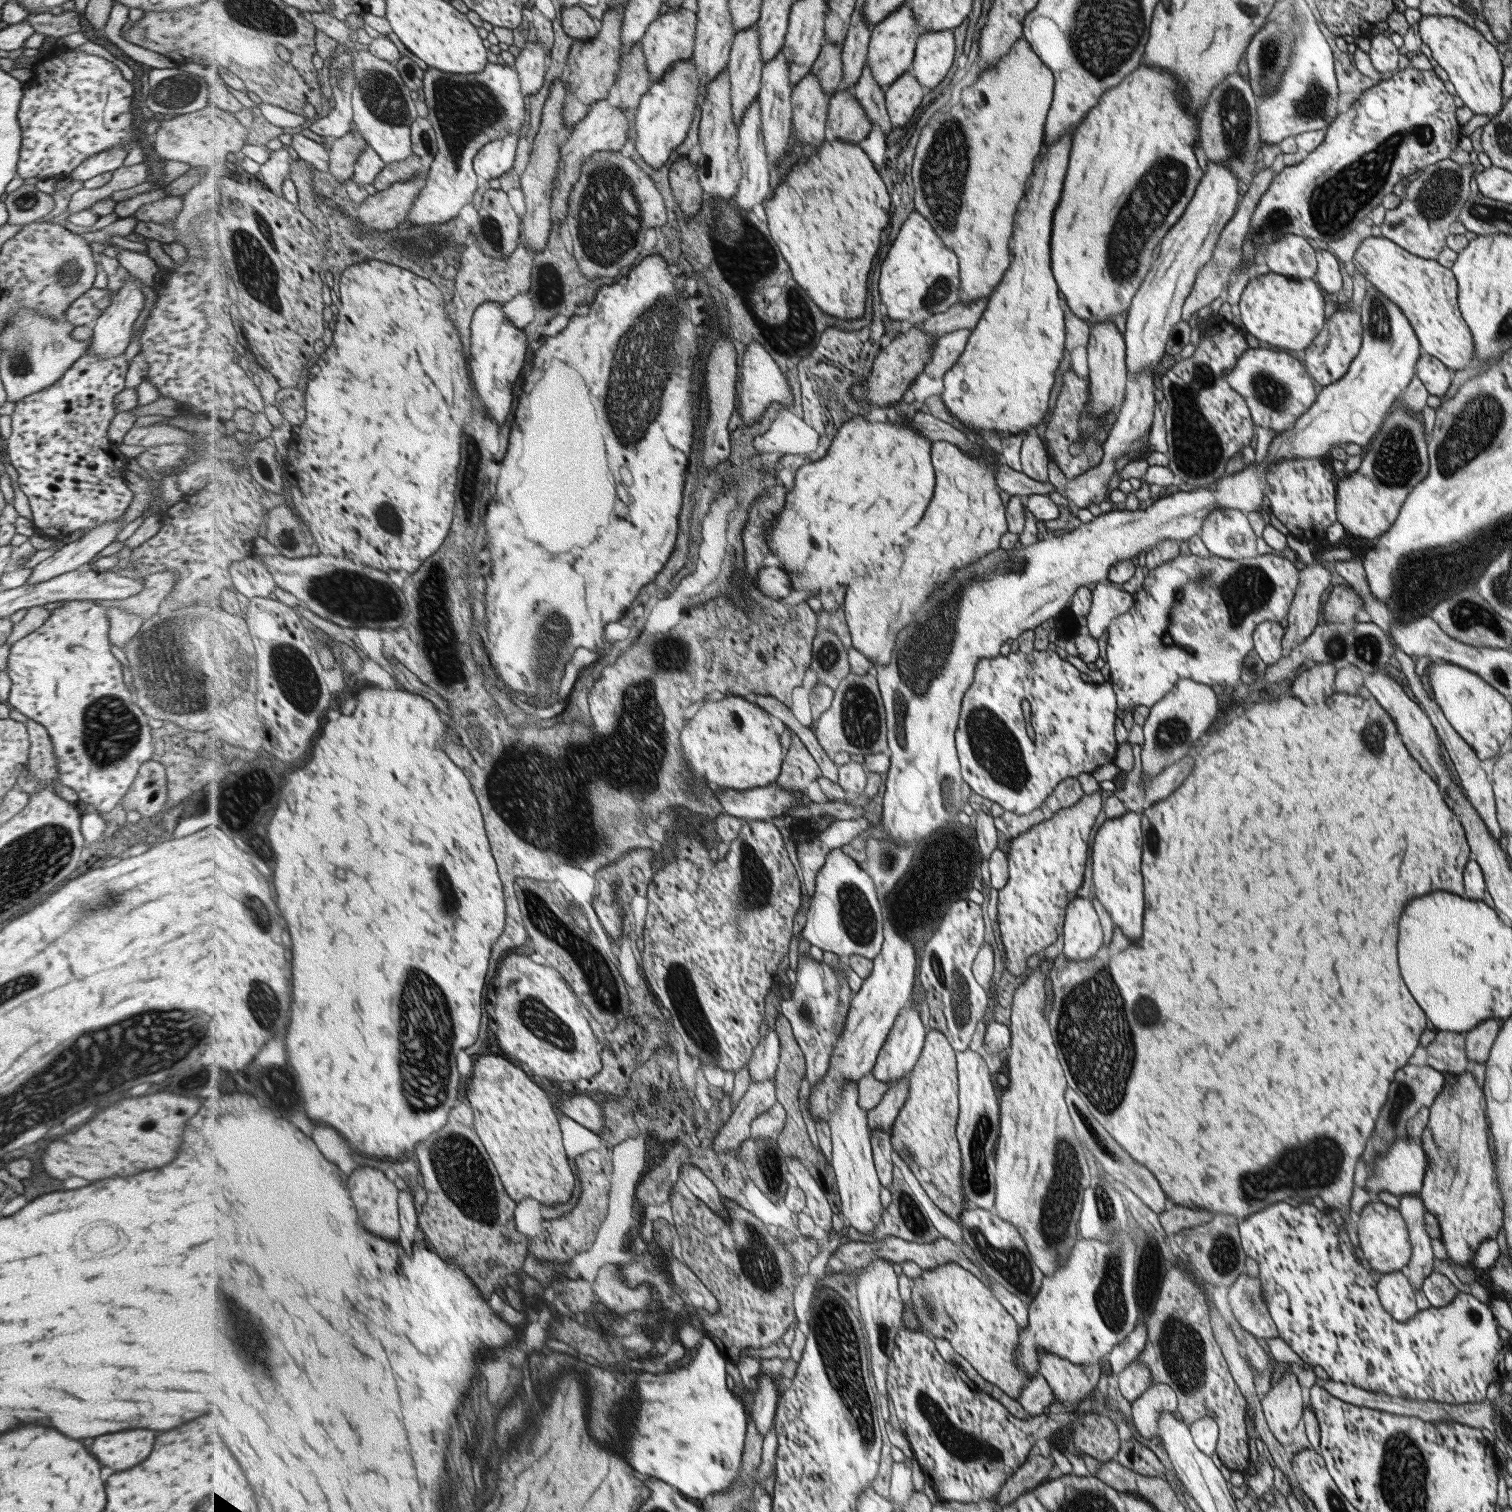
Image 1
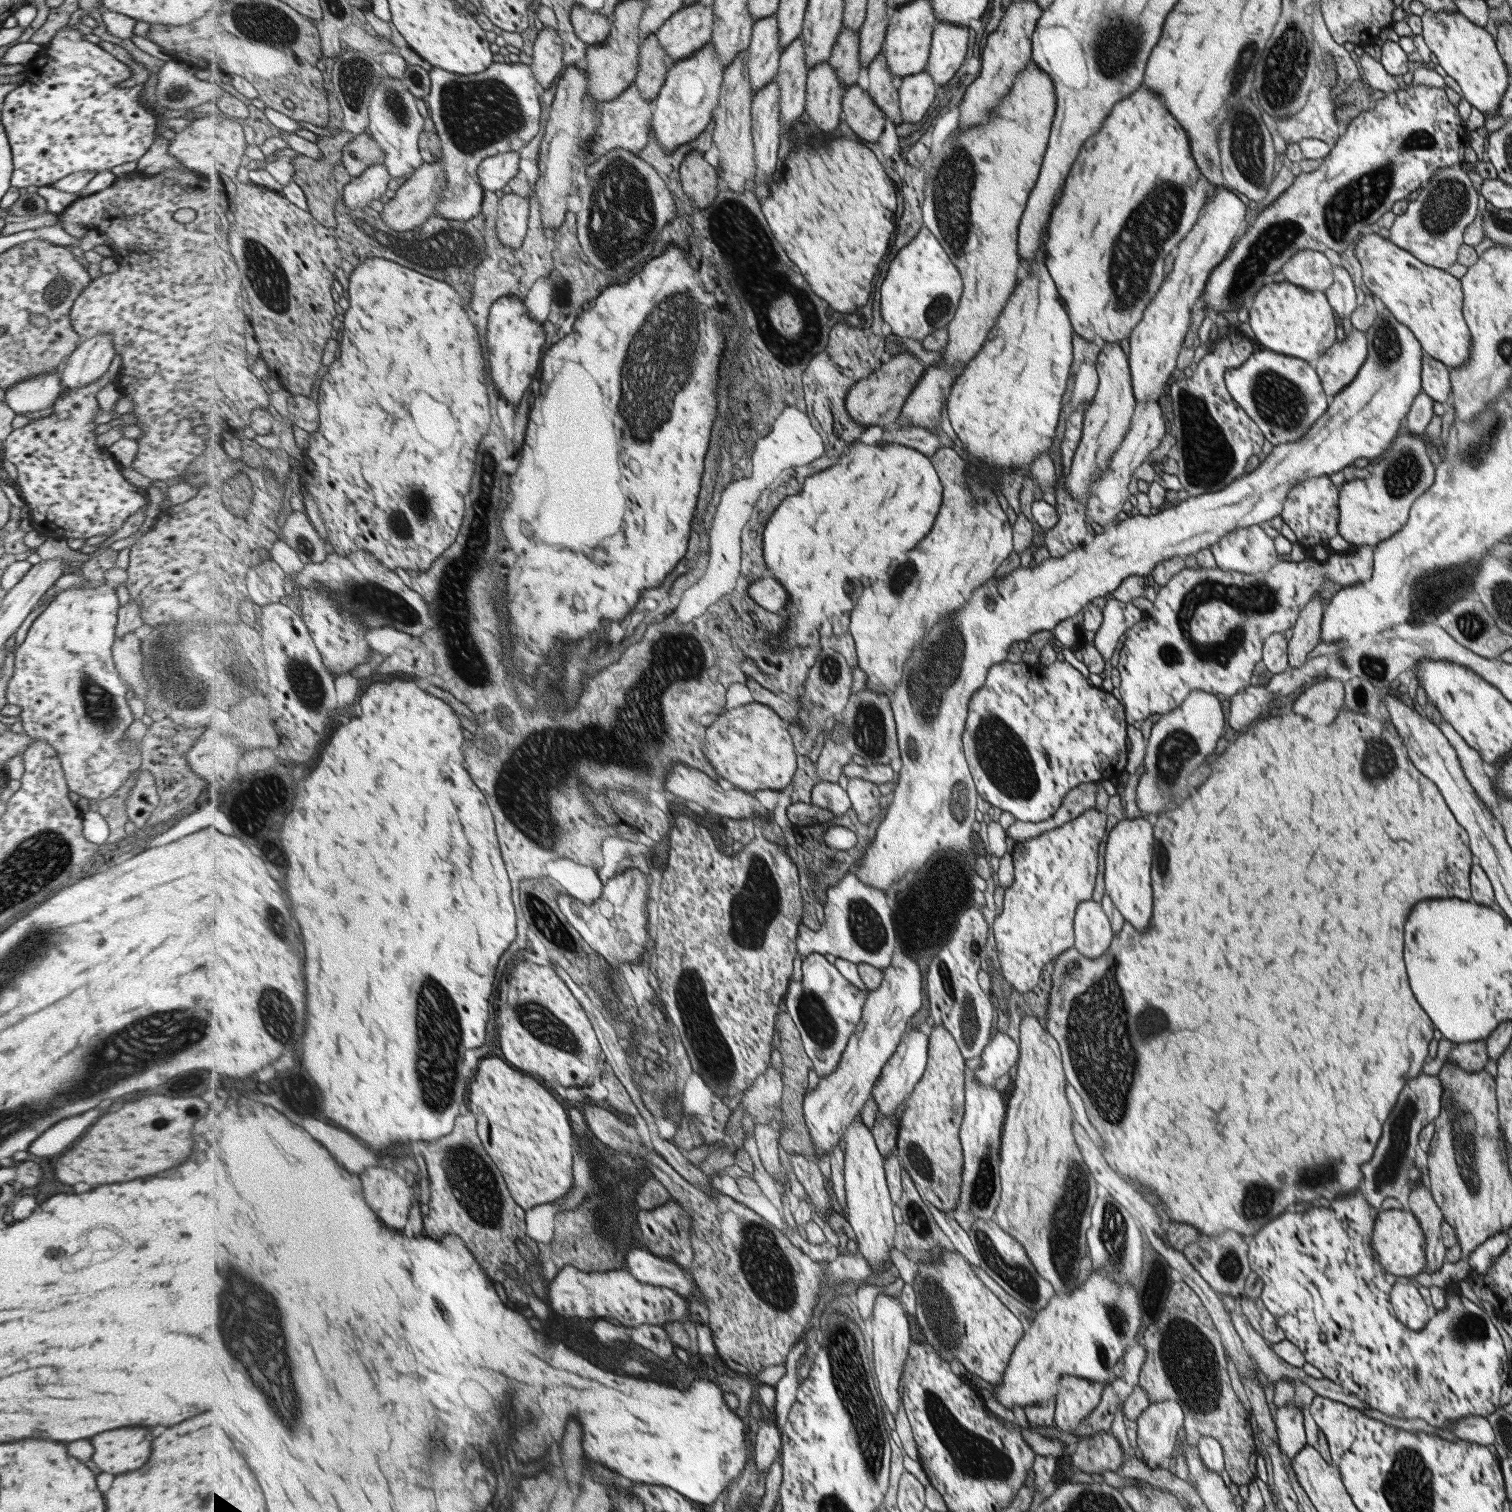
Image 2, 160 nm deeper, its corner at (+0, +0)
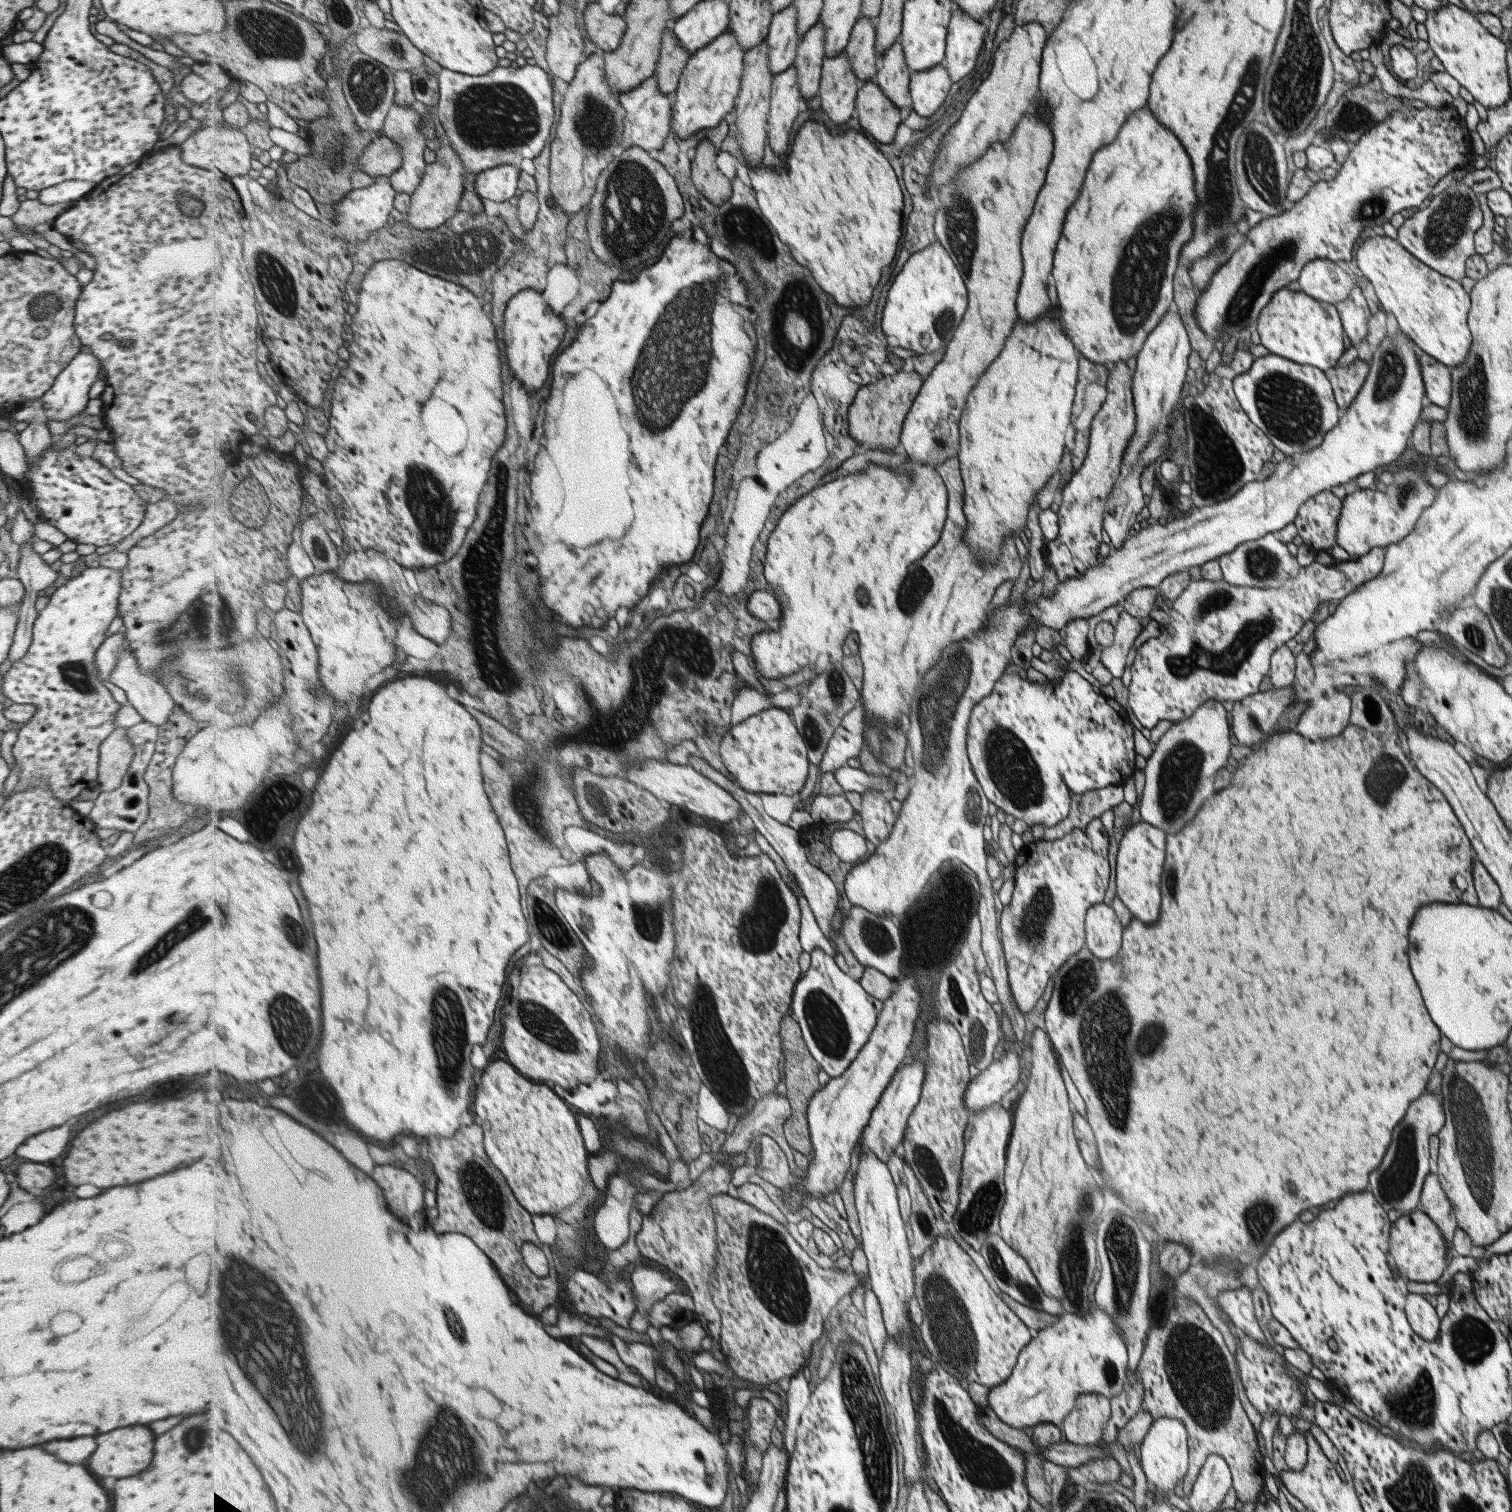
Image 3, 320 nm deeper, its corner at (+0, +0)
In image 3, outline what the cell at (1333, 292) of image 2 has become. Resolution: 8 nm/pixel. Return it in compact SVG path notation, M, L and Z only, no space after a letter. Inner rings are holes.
M1354 286L1348 297L1335 302L1334 307L1340 314L1345 337L1349 338L1351 345L1357 348L1359 341L1367 337L1367 319L1372 315L1359 287Z

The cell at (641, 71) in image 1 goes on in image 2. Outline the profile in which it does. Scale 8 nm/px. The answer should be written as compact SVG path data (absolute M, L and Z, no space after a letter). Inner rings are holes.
M656 33L645 38L640 49L640 73L634 83L641 94L653 102L664 88L668 72L677 60L667 52Z

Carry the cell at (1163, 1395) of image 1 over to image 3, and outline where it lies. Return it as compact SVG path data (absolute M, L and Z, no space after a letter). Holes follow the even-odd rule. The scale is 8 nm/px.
M1157 1418L1151 1422L1139 1447L1140 1467L1149 1488L1154 1493L1153 1500L1167 1503L1167 1492L1171 1492L1182 1480L1188 1469L1188 1446L1186 1431L1177 1418Z

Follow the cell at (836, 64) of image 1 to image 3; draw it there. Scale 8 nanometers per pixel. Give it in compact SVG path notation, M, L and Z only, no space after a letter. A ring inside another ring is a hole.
M862 16L856 28L853 29L848 47L845 53L849 55L852 67L856 75L863 81L867 82L872 76L875 76L875 20Z

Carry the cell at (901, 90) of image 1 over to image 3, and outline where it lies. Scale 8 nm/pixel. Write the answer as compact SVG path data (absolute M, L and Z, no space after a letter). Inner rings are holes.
M941 64L924 71L911 73L912 110L919 116L931 116L947 96L951 88L952 79L949 78Z

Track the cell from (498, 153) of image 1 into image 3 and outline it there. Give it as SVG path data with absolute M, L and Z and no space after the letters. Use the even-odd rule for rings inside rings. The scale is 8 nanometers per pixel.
M502 164L478 174L475 183L477 195L495 203L503 203L517 194L519 165Z

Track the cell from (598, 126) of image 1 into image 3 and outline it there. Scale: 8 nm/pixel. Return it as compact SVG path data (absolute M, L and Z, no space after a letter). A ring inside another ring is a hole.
M648 78L641 86L621 94L621 102L627 111L625 132L623 135L624 147L640 146L650 153L661 150L669 138L672 130L672 108L676 103L675 94L665 94L660 91L658 78Z

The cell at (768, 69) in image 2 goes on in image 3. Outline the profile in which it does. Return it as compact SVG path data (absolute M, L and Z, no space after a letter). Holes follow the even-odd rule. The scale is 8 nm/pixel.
M795 5L774 13L769 36L769 58L775 75L791 69L796 61L803 37L798 30L798 10Z

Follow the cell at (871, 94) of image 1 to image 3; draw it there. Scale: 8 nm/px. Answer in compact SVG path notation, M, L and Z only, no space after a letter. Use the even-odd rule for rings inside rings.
M896 40L882 53L875 82L903 117L912 110L911 73L901 43Z

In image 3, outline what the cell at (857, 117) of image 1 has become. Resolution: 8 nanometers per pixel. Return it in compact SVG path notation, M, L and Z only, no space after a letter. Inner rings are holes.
M868 80L866 85L859 89L856 105L863 130L883 146L891 143L903 116L884 95L880 86Z

